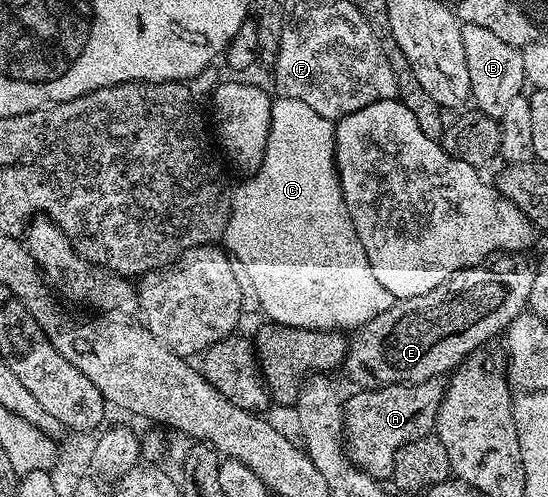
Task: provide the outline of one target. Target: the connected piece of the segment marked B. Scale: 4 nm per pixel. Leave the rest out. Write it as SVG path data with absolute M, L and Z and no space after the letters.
M462 23L463 58L467 58L467 74L471 78L469 95L476 111L499 118L510 101L523 92L527 81L523 70L521 48L508 45L486 27Z

